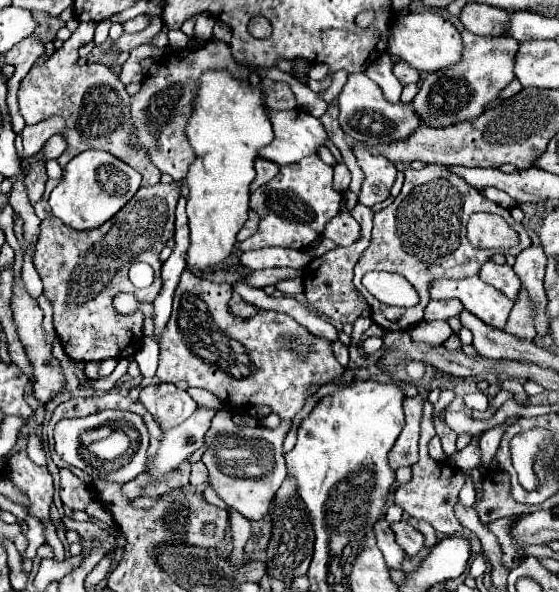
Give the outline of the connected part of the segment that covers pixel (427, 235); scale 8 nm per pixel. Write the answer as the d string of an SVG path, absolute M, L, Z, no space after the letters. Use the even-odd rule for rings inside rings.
M426 165L424 169L416 171L412 167L404 167L404 185L400 195L382 211L374 215L374 229L372 229L372 245L364 251L360 257L356 269L354 269L354 285L356 289L366 297L370 305L370 317L376 325L384 327L386 331L406 331L408 327L422 321L424 307L430 301L428 289L432 287L432 281L438 277L448 279L464 279L478 275L480 267L494 254L518 255L524 251L532 241L528 237L528 231L522 223L514 221L510 217L510 211L496 205L494 201L486 199L480 191L470 187L464 179L448 171L444 165ZM488 211L502 215L520 235L520 245L511 249L474 249L466 239L466 223L472 213ZM368 271L390 271L398 273L404 279L410 281L410 285L418 291L420 303L412 309L402 307L390 307L380 303L376 297L366 295L366 287L362 285L362 277Z

